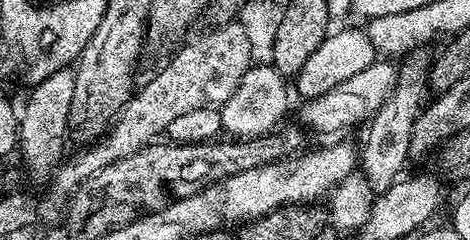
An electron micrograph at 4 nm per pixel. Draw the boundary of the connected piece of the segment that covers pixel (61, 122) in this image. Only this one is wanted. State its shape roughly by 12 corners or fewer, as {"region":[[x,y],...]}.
{"region":[[74,74],[34,88],[19,118],[18,151],[34,179],[63,160]]}

